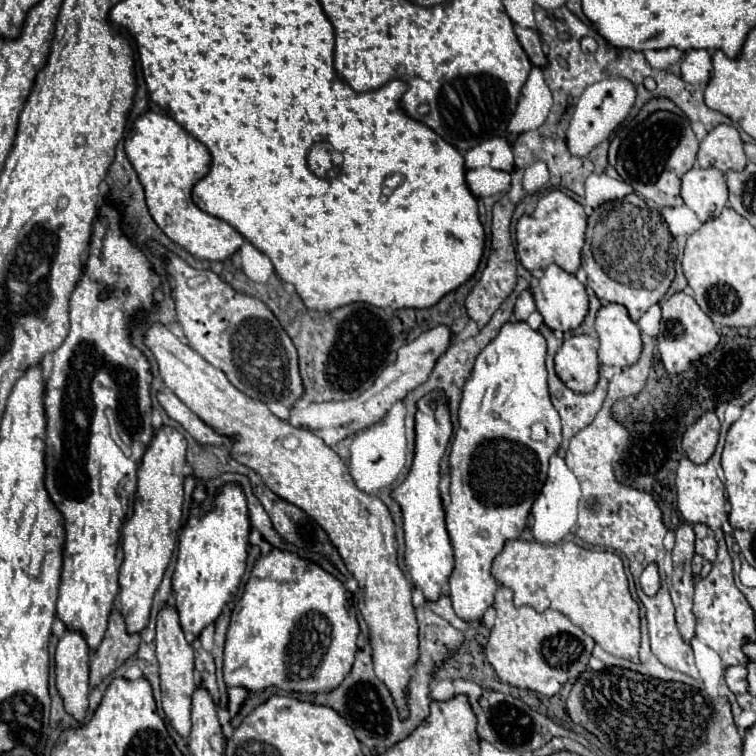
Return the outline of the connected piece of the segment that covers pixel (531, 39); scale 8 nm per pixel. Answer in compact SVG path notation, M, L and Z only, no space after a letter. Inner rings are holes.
M515 24L515 34L521 42L521 46L525 48L531 64L535 66L547 66L547 58L545 58L545 52L543 52L543 46L541 46L541 38L539 38L539 32L533 30L533 28L521 28L519 24Z

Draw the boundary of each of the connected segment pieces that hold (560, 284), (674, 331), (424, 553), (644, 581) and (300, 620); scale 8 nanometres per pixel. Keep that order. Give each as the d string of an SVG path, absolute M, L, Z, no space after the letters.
M551 264L545 268L543 276L539 278L539 284L535 288L531 288L531 292L533 292L539 314L543 316L545 326L549 326L551 330L559 330L559 332L575 330L581 326L581 322L587 316L585 286L573 274L567 274L565 270L561 270L557 264Z
M685 292L673 294L667 302L661 304L661 310L663 310L663 320L661 320L661 332L657 336L657 348L661 362L669 374L689 370L689 366L695 360L707 356L719 344L719 334L715 332L713 322L709 320L709 316L705 316L705 312L689 294Z
M417 402L415 412L415 456L411 470L403 484L391 490L393 500L401 506L403 512L403 530L405 530L405 566L411 574L411 580L417 588L423 590L425 598L437 600L443 590L445 582L453 570L453 548L449 542L449 534L445 528L445 508L439 494L441 482L441 458L453 434L453 422L449 416L449 408L445 404L433 408L423 402Z
M649 564L645 568L645 572L641 574L641 588L649 596L653 596L659 590L659 574L657 574L657 566L655 564Z
M273 548L267 556L257 558L257 562L251 570L249 582L245 586L245 592L241 596L241 602L233 608L231 624L229 624L229 632L227 632L227 642L225 642L225 666L223 666L225 682L227 682L227 686L243 686L243 688L253 690L253 692L259 692L259 690L271 688L271 686L287 690L287 692L309 692L309 694L333 690L333 688L337 688L337 684L341 684L341 680L349 674L349 670L353 666L353 658L357 652L357 634L359 634L359 624L357 624L357 620L349 618L347 590L345 590L343 582L339 582L333 574L325 572L319 564L315 564L311 560L303 560L295 552L285 552L279 548Z

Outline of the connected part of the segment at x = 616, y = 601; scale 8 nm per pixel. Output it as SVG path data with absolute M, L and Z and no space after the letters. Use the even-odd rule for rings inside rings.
M509 540L493 562L493 576L515 592L513 600L517 606L527 604L537 612L553 608L565 614L605 652L639 662L639 604L629 592L625 566L617 554L585 550L573 542L537 544L527 540Z

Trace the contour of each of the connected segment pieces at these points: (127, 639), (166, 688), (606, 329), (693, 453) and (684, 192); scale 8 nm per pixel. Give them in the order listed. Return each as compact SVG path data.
M113 610L109 616L109 626L103 642L91 656L91 678L89 684L97 686L109 672L121 666L127 658L131 658L139 648L139 634L131 634L119 610Z
M165 604L157 614L157 660L159 660L159 674L161 674L161 698L163 698L163 710L165 716L171 720L173 728L187 738L191 732L191 694L195 690L195 678L193 678L193 648L185 640L185 632L179 624L179 614L173 606Z
M605 304L597 312L595 330L599 334L599 360L607 366L631 366L641 356L641 332L631 322L627 308L621 304Z
M705 412L693 426L689 426L683 434L683 450L687 458L695 464L705 464L717 446L719 440L719 420L715 412Z
M691 168L681 180L681 198L701 222L721 214L727 206L727 182L717 168Z

